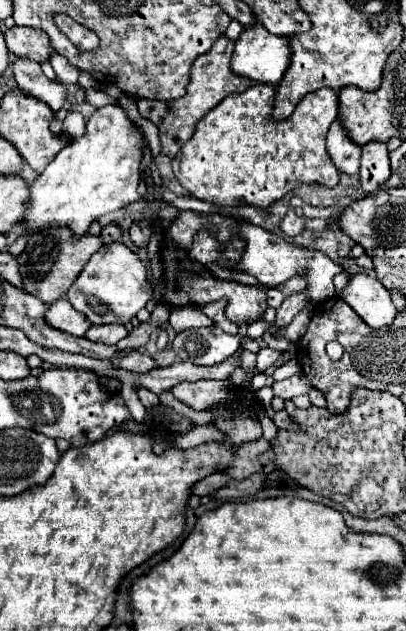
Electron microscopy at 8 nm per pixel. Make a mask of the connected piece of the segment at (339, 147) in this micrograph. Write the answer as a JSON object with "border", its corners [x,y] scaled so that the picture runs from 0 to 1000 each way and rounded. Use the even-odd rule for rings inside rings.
{"border":[[[818,195],[813,208],[808,208],[808,242],[823,252],[828,265],[857,277],[877,277],[882,265],[887,265],[887,249],[892,249],[892,233],[882,233],[882,227],[862,227],[862,220],[852,220],[852,204],[842,201],[842,195]]]}

